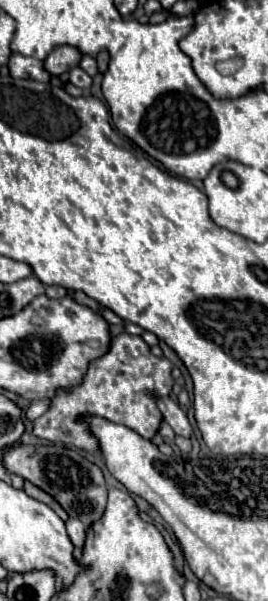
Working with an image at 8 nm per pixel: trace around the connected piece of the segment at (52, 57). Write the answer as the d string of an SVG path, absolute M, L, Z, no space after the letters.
M59 46L59 48L55 48L55 50L45 58L45 68L49 70L49 74L59 76L59 74L63 74L65 70L69 72L71 68L79 66L81 58L83 58L83 54L81 54L79 48L75 48L75 46Z

